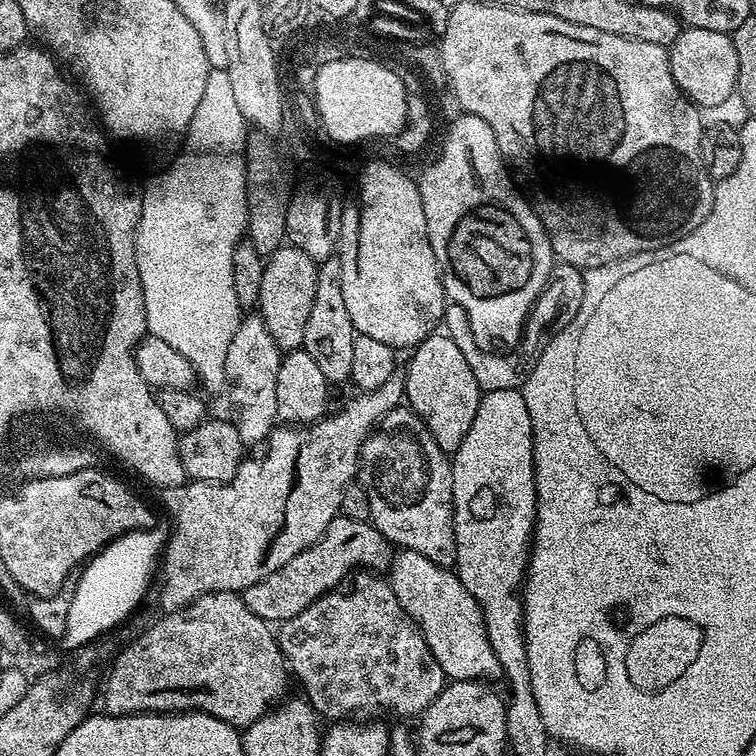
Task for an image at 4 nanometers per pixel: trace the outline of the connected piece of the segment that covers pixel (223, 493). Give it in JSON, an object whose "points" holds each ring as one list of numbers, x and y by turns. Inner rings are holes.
{"points":[[403,375,393,376,391,384,378,386,378,390,360,392,357,400,349,402,336,413,325,415,303,430,296,426,276,426,267,438,264,456,257,460,246,458,240,463,238,474,228,484,201,484,192,482,183,489,180,509,176,512,176,525,170,528,170,539,162,552,164,585,160,588,160,604,164,612,176,612,197,600,205,592,243,593,262,578,278,570,294,554,306,550,330,526,340,511,344,487,357,479,360,451,376,425,390,409,397,407,404,396],[265,500,280,509,252,512,252,504]]}

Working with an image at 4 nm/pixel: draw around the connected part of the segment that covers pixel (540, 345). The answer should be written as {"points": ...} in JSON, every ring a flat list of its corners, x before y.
{"points":[[557,263,548,278,547,286,540,291,540,296,537,298,535,306,532,307,527,322,524,323,524,334,520,338,518,351,515,354,497,355,497,353,486,352,478,347,470,330,470,318,461,304,449,303,445,307,442,328,454,342,454,346,458,346,458,350,462,350,462,358,466,358,466,362,470,362,470,370,474,370,474,378,478,378,481,393,523,389,526,378,530,378,536,365,533,358,540,356,552,338,557,336,563,328,570,326,570,322,574,322,574,318,582,306,583,297,584,272,569,264]]}

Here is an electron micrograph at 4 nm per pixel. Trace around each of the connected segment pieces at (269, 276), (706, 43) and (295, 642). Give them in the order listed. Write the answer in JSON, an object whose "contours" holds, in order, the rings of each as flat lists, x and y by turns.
{"contours":[[[285,246,265,259,258,314,266,322,266,330,270,330,270,338,274,338,281,353,287,354,303,349,306,338,306,321,310,318,310,309,314,307,316,290,318,290,318,264,317,261,310,258,310,254,302,254,302,250]],[[685,27,679,38,670,46,668,57,674,82,678,82,684,95,701,109,723,102,735,93,738,54,734,50,734,42,729,33]],[[360,574,355,580,353,588,328,592,306,606,302,614,279,625,280,650,291,675,300,679,308,703,321,717,329,716,332,722,355,717,352,716,355,712,393,712,396,716,419,717,444,689,446,677,442,666,430,654,419,624,408,617,387,579]]]}

